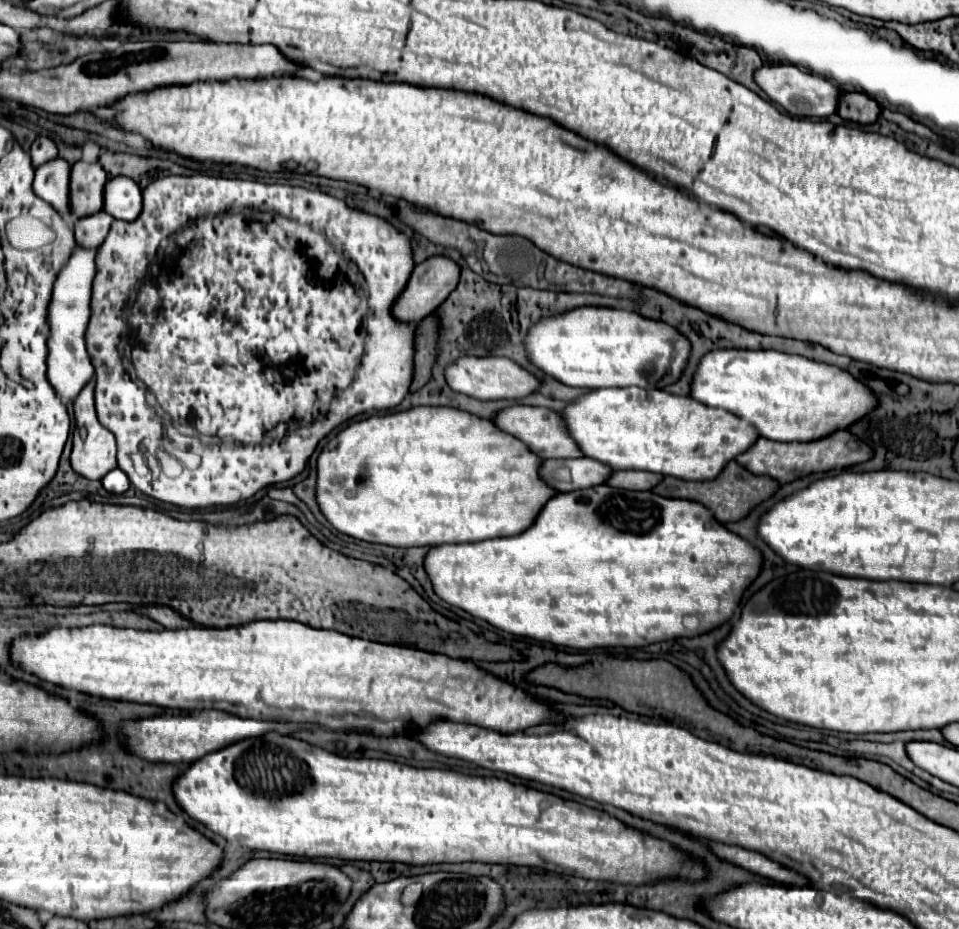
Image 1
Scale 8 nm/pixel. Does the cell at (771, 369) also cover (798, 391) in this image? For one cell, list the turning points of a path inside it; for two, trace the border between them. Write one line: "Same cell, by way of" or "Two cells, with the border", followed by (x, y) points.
Same cell, by way of (780, 382)

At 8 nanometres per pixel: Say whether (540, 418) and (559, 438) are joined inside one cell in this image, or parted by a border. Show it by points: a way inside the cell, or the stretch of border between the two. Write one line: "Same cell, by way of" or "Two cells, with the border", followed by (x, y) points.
Same cell, by way of (547, 426)

